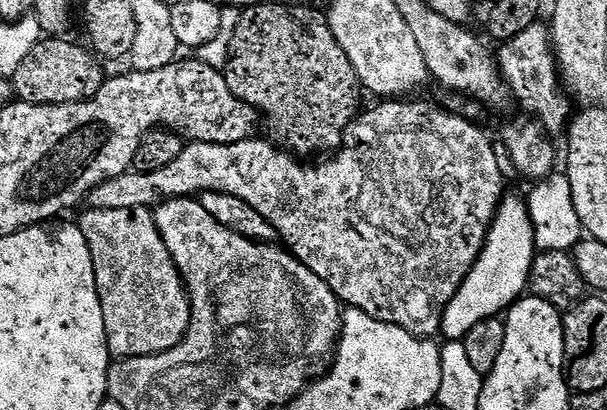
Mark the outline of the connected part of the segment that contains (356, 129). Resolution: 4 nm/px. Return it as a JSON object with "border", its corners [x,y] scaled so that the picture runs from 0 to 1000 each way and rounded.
{"border":[[[626,246],[621,249],[626,251],[621,261],[588,278],[580,302],[573,307],[560,366],[545,383],[527,393],[535,393],[535,398],[527,398],[522,407],[512,407],[507,400],[512,395],[507,393],[496,395],[489,380],[450,354],[440,337],[435,341],[428,339],[430,334],[417,334],[372,354],[310,349],[298,378],[283,400],[273,402],[273,412],[259,412],[254,422],[234,422],[214,412],[204,427],[168,441],[168,451],[161,451],[145,473],[143,493],[150,510],[227,510],[229,505],[250,510],[269,488],[326,480],[336,466],[379,471],[386,480],[399,480],[399,490],[405,490],[405,500],[425,510],[425,520],[432,520],[432,529],[438,529],[438,539],[445,539],[445,549],[451,549],[456,576],[463,585],[468,580],[466,600],[479,612],[491,637],[498,637],[498,646],[504,646],[504,656],[524,666],[524,676],[530,676],[530,685],[537,685],[537,695],[544,695],[544,705],[554,717],[554,727],[560,732],[562,741],[583,754],[596,754],[596,763],[631,788],[669,802],[677,817],[712,822],[725,807],[728,773],[735,763],[735,744],[741,744],[748,715],[755,715],[755,705],[764,693],[774,656],[794,617],[797,593],[804,583],[804,561],[809,559],[817,515],[824,507],[824,490],[834,473],[830,417],[824,410],[824,388],[817,380],[809,344],[774,293],[763,290],[758,280],[743,280],[741,273],[730,271],[728,263],[717,261],[712,251],[666,249],[672,246]]]}

